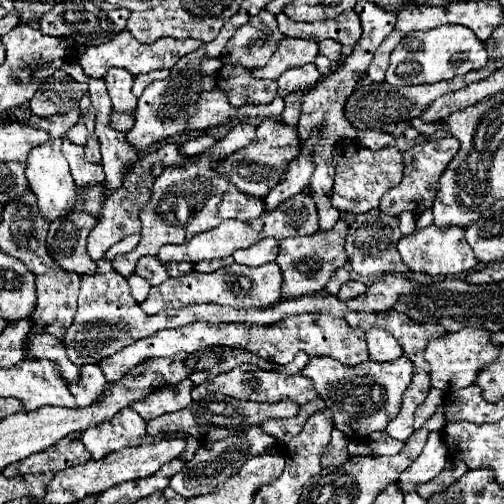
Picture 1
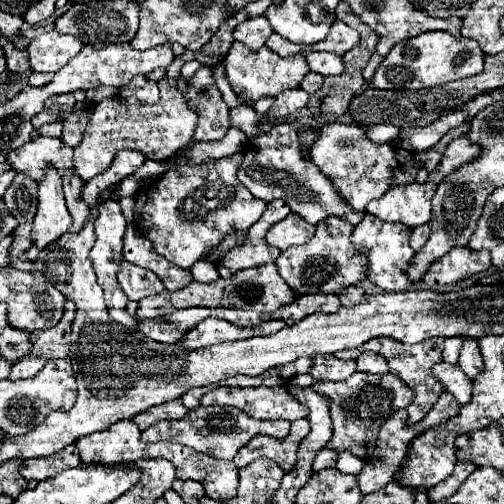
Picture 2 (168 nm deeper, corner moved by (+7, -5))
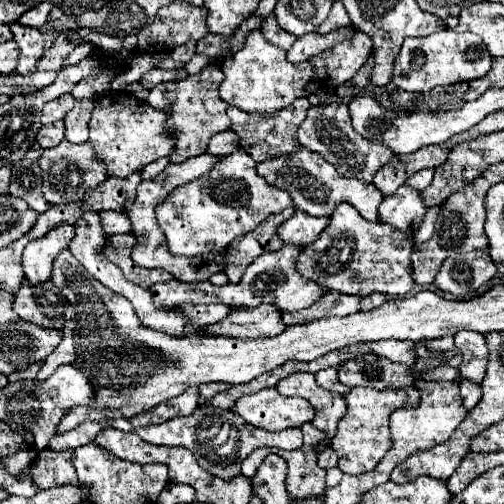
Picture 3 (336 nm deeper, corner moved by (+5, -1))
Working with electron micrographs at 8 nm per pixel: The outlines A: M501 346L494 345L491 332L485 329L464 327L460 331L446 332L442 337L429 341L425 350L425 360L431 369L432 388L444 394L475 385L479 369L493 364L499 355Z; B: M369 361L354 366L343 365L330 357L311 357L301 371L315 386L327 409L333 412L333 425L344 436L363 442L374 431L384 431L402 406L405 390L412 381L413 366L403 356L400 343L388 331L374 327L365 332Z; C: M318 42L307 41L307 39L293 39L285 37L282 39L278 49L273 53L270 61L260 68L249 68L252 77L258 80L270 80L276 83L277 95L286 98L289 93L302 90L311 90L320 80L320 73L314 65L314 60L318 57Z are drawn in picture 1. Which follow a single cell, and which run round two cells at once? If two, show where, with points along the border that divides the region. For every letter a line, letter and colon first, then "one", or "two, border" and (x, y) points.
A: one
B: two, border (402, 356), (400, 355), (394, 360), (383, 362), (369, 360)
C: two, border (313, 64), (307, 63), (289, 68), (276, 82)

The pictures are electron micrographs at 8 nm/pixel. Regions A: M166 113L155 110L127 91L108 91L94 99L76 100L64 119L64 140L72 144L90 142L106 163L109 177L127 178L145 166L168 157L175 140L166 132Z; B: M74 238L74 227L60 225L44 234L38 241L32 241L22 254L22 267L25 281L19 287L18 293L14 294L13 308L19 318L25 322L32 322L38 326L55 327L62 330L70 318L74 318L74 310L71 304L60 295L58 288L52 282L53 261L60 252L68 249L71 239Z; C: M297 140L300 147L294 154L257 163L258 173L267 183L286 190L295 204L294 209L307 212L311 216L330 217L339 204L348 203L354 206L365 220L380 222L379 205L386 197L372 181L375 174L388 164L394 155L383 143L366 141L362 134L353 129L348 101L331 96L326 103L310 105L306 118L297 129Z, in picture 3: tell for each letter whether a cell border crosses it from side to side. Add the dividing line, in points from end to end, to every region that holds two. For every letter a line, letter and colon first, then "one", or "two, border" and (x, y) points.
A: two, border (95, 100), (87, 123), (88, 140)
B: two, border (25, 280), (31, 286), (51, 281)
C: two, border (300, 146), (303, 145), (317, 152), (340, 174), (371, 183)

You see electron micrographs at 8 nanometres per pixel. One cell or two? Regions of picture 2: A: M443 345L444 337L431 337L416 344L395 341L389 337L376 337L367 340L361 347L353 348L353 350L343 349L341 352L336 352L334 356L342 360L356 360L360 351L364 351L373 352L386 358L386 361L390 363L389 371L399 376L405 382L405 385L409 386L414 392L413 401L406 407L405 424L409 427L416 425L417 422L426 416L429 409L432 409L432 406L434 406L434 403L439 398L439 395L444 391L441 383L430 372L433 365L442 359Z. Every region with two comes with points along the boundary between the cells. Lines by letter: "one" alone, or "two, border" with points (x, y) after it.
A: one

